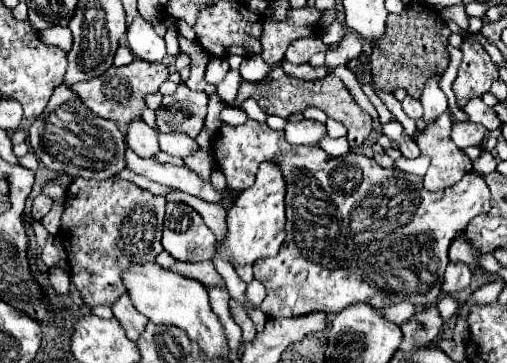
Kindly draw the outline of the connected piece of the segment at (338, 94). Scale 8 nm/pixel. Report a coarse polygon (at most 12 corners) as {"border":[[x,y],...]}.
{"border":[[335,74],[245,82],[239,106],[255,98],[265,114],[289,118],[309,106],[347,126],[351,150],[373,130]]}

